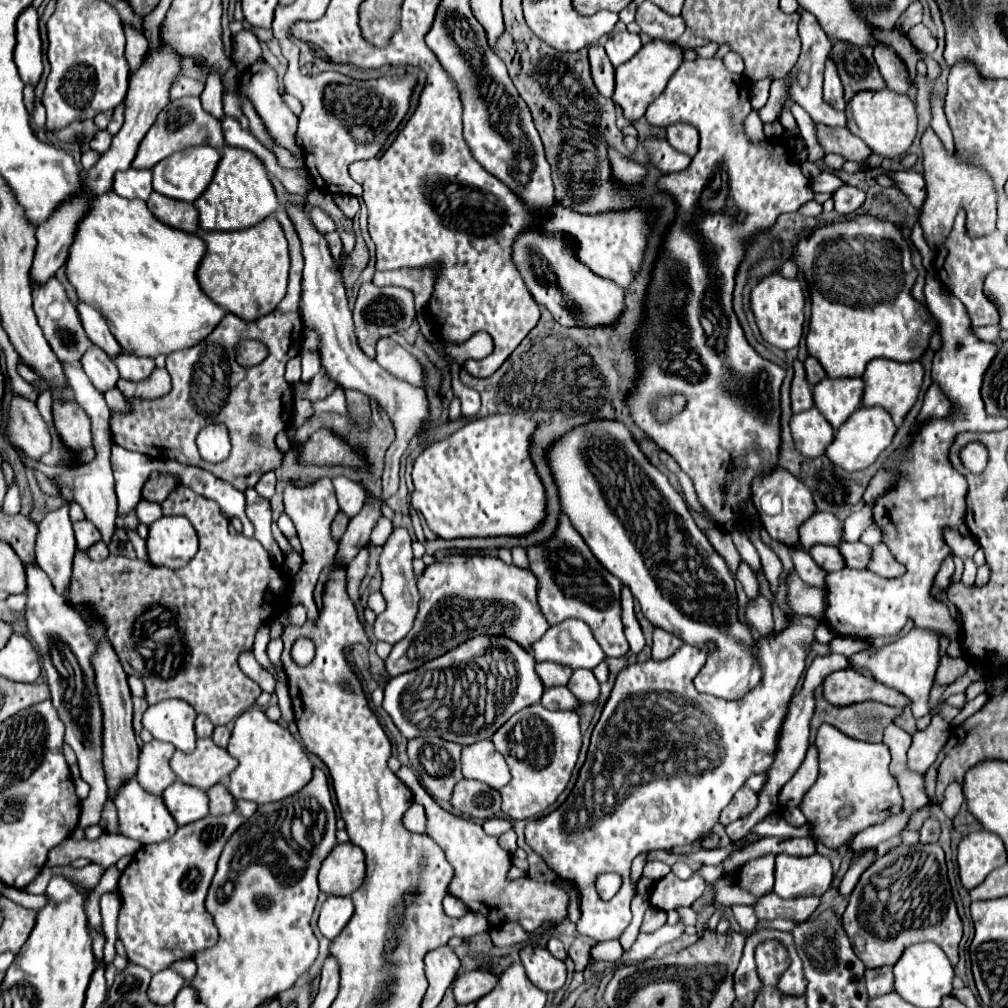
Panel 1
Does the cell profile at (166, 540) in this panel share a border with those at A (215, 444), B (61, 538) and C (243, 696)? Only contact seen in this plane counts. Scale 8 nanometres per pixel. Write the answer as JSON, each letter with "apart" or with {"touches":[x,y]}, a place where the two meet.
{"A":"apart","B":"apart","C":{"touches":[193,556]}}

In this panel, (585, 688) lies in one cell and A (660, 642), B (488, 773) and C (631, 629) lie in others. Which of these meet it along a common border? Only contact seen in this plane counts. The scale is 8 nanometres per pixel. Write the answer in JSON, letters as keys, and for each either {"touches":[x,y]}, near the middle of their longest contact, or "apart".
{"A":"apart","B":"apart","C":"apart"}

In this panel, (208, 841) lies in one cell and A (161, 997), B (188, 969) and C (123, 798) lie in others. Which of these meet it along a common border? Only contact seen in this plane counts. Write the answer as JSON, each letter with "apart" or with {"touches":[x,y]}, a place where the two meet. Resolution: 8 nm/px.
{"A":{"touches":[161,970]},"B":{"touches":[180,959]},"C":{"touches":[162,841]}}

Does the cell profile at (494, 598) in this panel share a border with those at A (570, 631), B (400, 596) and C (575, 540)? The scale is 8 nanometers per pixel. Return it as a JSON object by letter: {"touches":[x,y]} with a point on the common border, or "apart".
{"A":{"touches":[539,639]},"B":{"touches":[415,614]},"C":{"touches":[536,597]}}

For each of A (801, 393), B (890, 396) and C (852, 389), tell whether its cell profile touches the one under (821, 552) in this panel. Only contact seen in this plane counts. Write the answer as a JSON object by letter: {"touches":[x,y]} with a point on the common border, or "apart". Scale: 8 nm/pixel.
{"A":"apart","B":"apart","C":"apart"}

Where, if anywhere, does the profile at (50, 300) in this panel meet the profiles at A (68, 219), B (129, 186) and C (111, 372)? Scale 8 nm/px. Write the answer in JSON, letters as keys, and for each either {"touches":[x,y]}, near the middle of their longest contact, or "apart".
{"A":{"touches":[46,283]},"B":"apart","C":{"touches":[82,355]}}

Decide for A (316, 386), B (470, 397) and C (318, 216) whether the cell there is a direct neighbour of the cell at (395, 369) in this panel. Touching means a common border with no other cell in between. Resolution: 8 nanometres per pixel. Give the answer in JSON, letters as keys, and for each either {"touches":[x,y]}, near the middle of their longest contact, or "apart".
{"A":"apart","B":"apart","C":"apart"}

